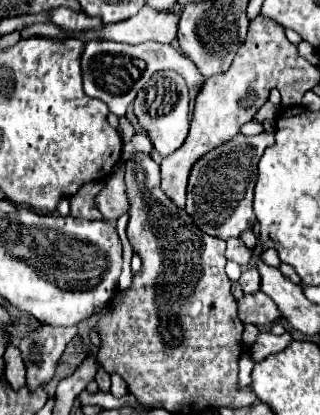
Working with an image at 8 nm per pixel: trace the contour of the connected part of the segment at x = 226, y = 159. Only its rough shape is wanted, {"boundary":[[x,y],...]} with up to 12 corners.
{"boundary":[[274,134],[234,136],[188,180],[186,212],[216,238],[240,236]]}

